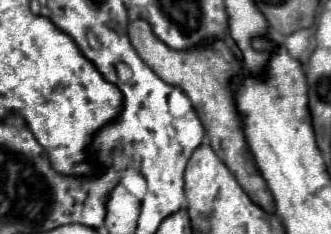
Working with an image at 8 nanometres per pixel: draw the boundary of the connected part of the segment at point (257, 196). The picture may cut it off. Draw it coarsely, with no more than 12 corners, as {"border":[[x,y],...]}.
{"border":[[128,24],[138,56],[192,102],[218,158],[264,210],[272,194],[248,152],[218,38],[188,50]]}

